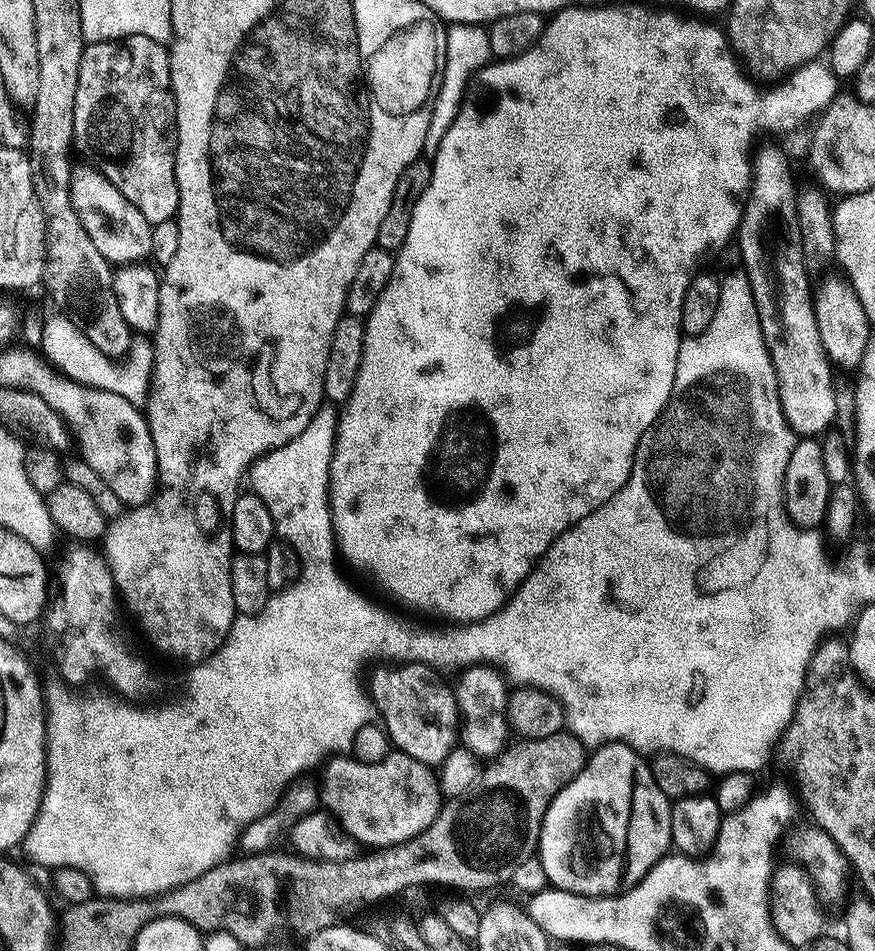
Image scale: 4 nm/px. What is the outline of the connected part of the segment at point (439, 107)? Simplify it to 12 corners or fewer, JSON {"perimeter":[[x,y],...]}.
{"perimeter":[[452,24],[423,155],[435,156],[476,73],[493,59],[488,28]]}

